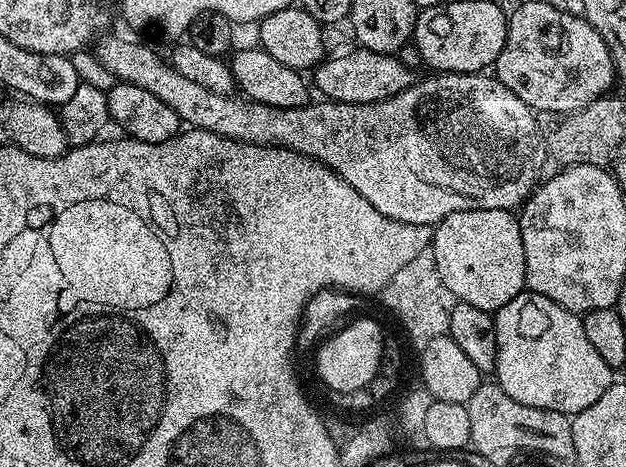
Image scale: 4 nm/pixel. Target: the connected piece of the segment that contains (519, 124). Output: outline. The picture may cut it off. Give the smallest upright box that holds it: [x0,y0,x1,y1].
[94,33,536,227]

